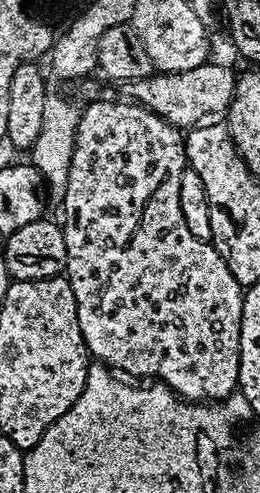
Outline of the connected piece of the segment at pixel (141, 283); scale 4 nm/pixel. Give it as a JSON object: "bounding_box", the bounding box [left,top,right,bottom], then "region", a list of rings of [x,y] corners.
{"bounding_box":[60,99,243,403],"region":[[[129,99],[121,100],[94,101],[86,110],[84,108],[81,110],[66,180],[66,191],[60,197],[62,209],[66,212],[66,221],[64,220],[62,225],[62,234],[66,240],[65,276],[72,287],[82,342],[86,344],[87,354],[95,362],[127,378],[153,379],[167,385],[183,401],[191,403],[223,401],[238,389],[243,286],[239,285],[232,271],[228,271],[226,261],[215,251],[213,244],[210,241],[196,239],[196,235],[188,231],[188,223],[184,223],[184,211],[180,211],[180,175],[188,168],[188,162],[183,130],[176,128],[175,125],[169,125],[164,119],[160,119],[160,115],[148,111],[143,105]]]}

